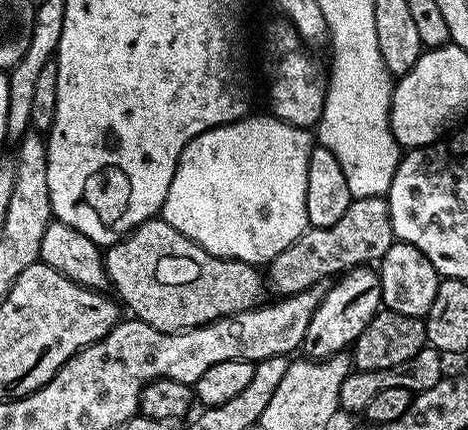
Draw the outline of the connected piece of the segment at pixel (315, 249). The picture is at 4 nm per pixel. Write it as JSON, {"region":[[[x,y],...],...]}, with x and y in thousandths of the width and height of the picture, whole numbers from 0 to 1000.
{"region":[[[821,456],[767,460],[752,465],[746,486],[737,491],[726,514],[703,528],[658,526],[656,537],[609,588],[592,588],[592,598],[581,602],[566,621],[566,658],[573,670],[590,677],[590,688],[611,691],[632,686],[645,677],[656,677],[665,667],[684,665],[703,644],[714,647],[733,633],[763,619],[788,616],[816,605],[823,588],[844,563],[838,542],[838,509],[831,500],[831,481]]]}

